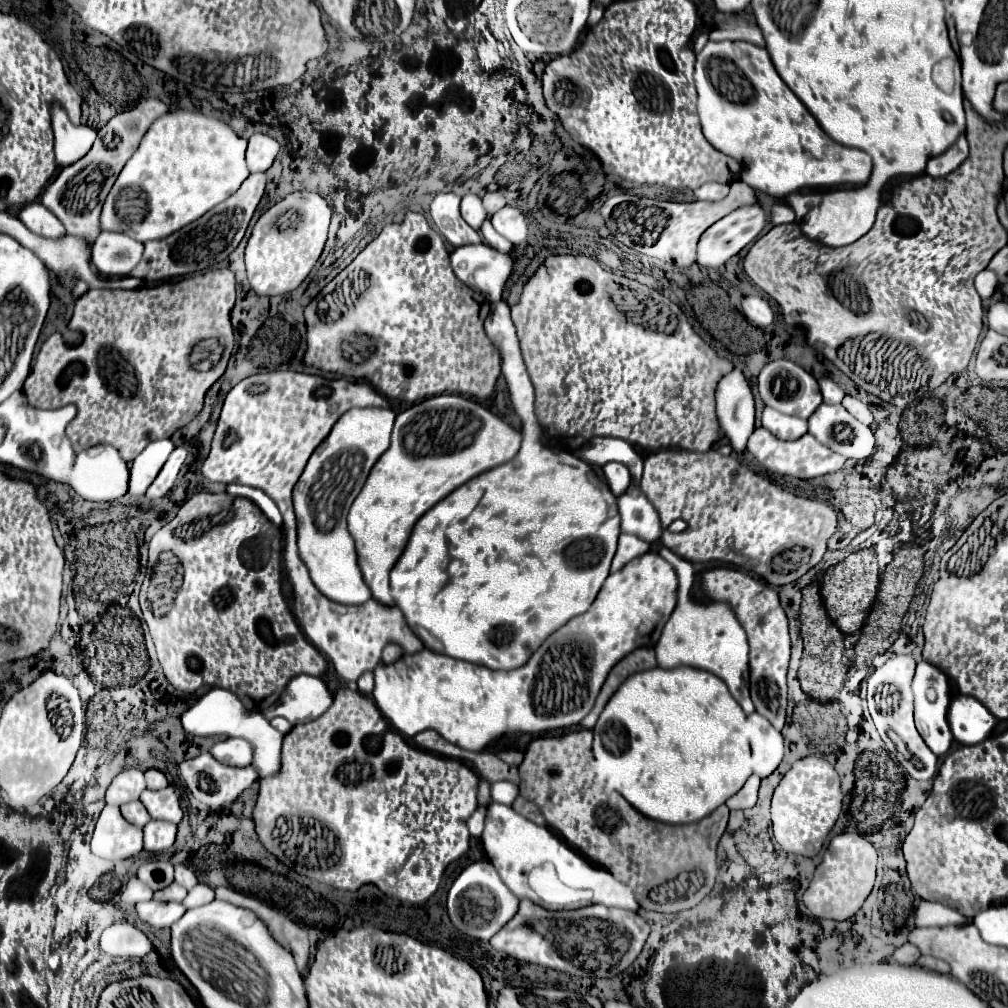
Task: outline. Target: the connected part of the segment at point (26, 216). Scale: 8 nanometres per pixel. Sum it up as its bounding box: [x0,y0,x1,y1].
[18,203,66,237]

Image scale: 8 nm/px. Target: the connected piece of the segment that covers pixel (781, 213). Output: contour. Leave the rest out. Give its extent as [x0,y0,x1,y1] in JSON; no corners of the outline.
[772,203,794,225]

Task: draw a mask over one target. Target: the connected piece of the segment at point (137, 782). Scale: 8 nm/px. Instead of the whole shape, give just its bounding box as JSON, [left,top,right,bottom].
[106,769,146,805]

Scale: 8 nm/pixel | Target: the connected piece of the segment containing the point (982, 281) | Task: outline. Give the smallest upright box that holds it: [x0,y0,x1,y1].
[974,271,998,299]

